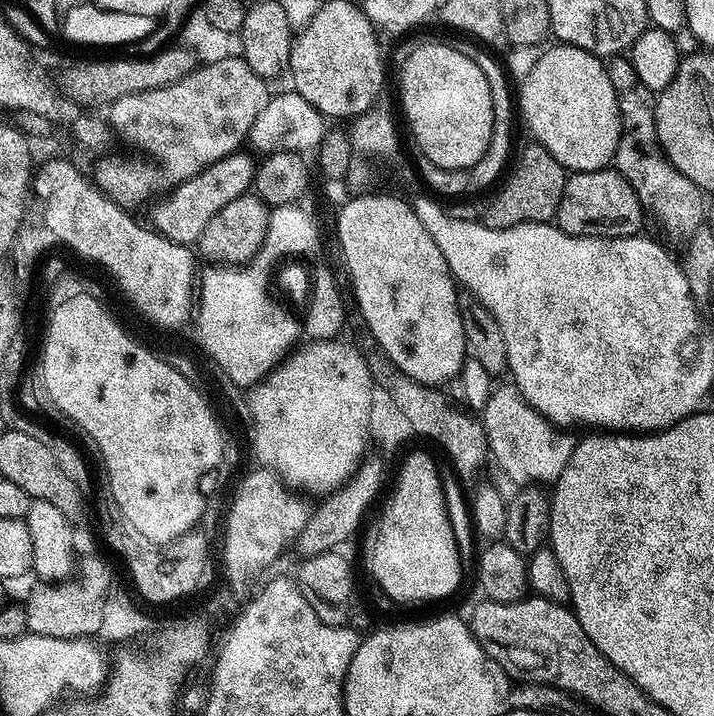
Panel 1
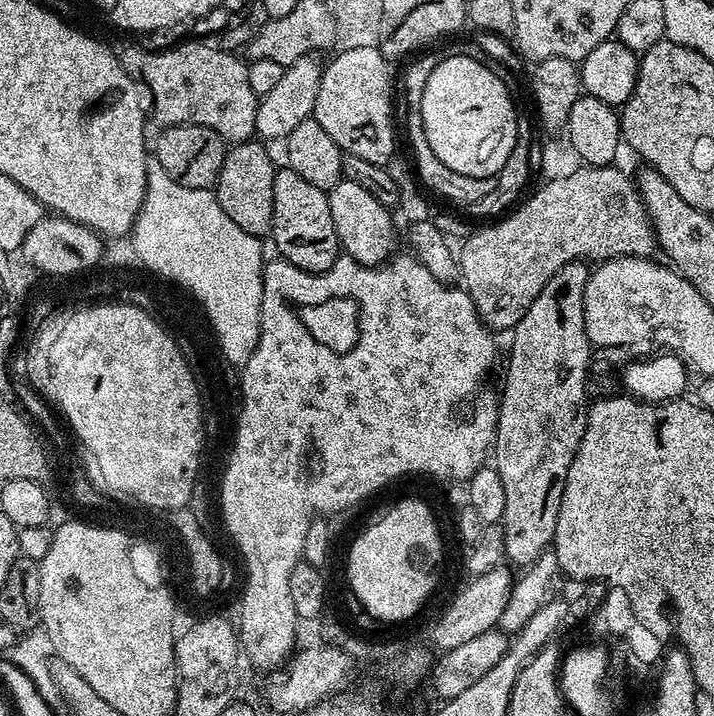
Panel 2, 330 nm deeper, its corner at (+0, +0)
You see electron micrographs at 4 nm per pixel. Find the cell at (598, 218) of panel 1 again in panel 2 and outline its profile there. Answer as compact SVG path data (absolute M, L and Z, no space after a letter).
M583 259L571 260L566 266L562 266L562 270L558 270L554 274L554 278L550 278L550 282L546 282L546 286L542 286L538 298L534 298L534 302L530 302L530 310L526 310L526 314L510 332L510 336L512 336L512 353L508 356L508 369L504 372L504 393L501 394L500 400L498 399L496 438L494 441L494 460L496 456L494 467L499 484L498 492L502 497L502 507L498 512L498 522L502 526L504 537L506 538L504 554L509 565L521 564L520 566L527 566L534 564L540 553L551 545L554 526L558 522L562 490L566 486L566 474L570 470L570 462L574 462L574 454L578 450L578 446L582 442L582 434L586 430L588 409L590 407L590 365L594 351L594 345L588 341L586 322L584 321L584 295L586 294L586 282L589 275L589 265Z

